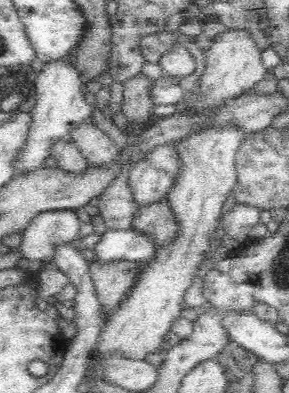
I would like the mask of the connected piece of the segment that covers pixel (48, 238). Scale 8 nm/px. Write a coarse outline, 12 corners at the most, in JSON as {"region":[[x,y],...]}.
{"region":[[75,210],[39,213],[23,229],[19,252],[51,261],[77,239]]}

